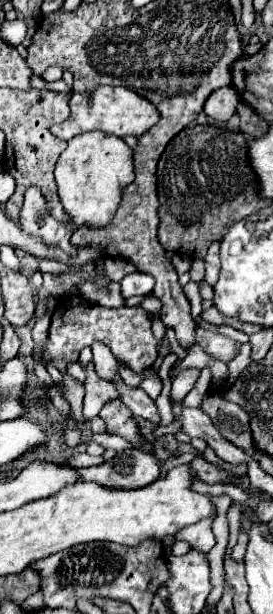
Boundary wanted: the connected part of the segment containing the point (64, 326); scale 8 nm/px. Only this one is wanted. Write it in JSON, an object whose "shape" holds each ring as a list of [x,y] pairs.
{"shape":[[[82,297],[60,299],[56,311],[52,315],[52,325],[48,333],[48,345],[44,351],[44,361],[52,359],[54,365],[64,371],[68,361],[78,361],[78,353],[82,347],[92,345],[92,341],[106,343],[116,359],[128,363],[134,371],[142,371],[144,367],[152,365],[158,357],[158,343],[150,329],[148,313],[142,307],[118,307],[108,309],[102,305],[92,305]]]}

